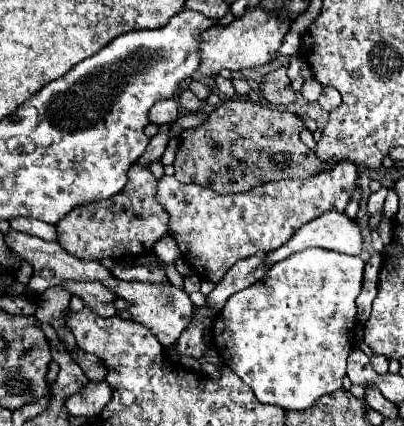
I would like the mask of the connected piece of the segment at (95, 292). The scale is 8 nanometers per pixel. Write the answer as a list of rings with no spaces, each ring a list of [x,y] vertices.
[[[70,281],[70,283],[62,283],[72,295],[80,297],[84,301],[84,305],[88,309],[92,309],[94,313],[98,313],[100,317],[112,317],[116,315],[114,309],[114,299],[116,295],[112,295],[112,291],[108,287],[104,287],[102,283],[82,283],[82,281]]]

